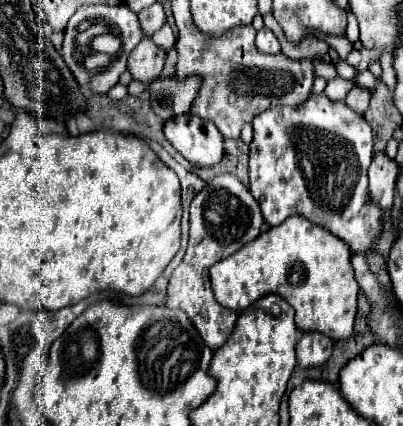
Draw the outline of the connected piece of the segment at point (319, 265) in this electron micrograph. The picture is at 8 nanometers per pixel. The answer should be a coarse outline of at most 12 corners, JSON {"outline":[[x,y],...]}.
{"outline":[[301,215],[213,265],[231,311],[275,293],[301,331],[353,333],[351,249]]}

